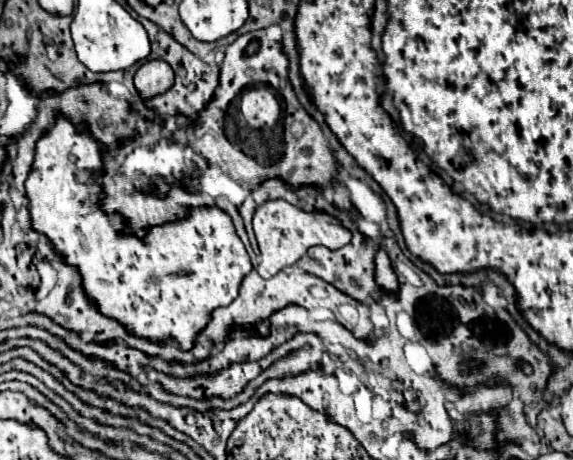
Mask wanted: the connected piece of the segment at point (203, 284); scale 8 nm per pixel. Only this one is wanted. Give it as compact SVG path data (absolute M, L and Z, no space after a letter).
M58 119L56 125L36 143L34 169L26 181L26 195L36 219L36 229L50 237L56 251L64 255L68 263L78 265L82 271L86 295L98 303L98 309L106 317L118 319L134 335L142 335L154 341L174 339L182 349L190 349L196 335L208 323L212 309L230 305L238 295L242 277L252 271L250 257L240 237L236 235L230 217L220 209L190 209L190 219L154 227L144 239L122 235L120 217L106 217L102 211L92 211L90 199L86 195L76 195L76 173L80 167L86 167L88 171L102 169L100 145L84 133L76 133L76 129L66 119Z

